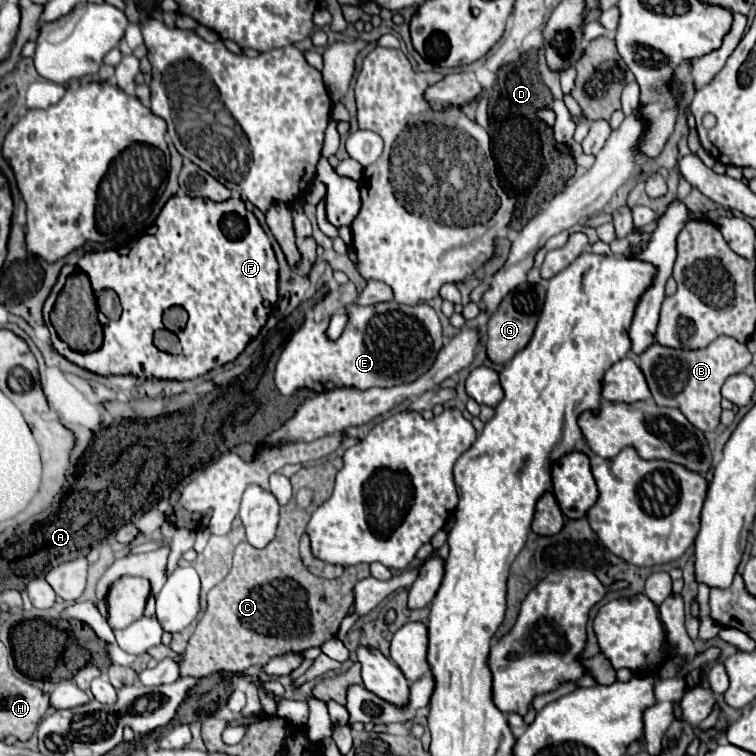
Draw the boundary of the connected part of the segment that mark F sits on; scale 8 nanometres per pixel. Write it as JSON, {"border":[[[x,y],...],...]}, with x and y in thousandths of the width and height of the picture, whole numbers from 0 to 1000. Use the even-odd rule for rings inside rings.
{"border":[[[228,259],[217,275],[212,278],[201,307],[190,310],[169,333],[169,339],[159,339],[153,331],[122,332],[114,336],[114,344],[103,344],[103,354],[111,357],[120,373],[126,390],[138,381],[153,384],[161,399],[161,418],[153,426],[143,426],[138,431],[138,452],[124,466],[97,464],[79,450],[66,426],[66,414],[75,397],[75,386],[81,386],[91,365],[91,351],[86,351],[75,373],[61,396],[56,415],[66,438],[69,458],[93,479],[116,487],[119,492],[143,497],[143,495],[180,495],[185,500],[225,500],[225,503],[251,503],[270,497],[286,484],[296,484],[307,479],[325,455],[344,439],[352,429],[357,407],[368,397],[368,347],[360,331],[360,323],[347,304],[339,286],[325,278],[320,262],[307,259],[296,267],[280,267],[251,259]],[[225,405],[241,405],[249,413],[249,429],[241,437],[241,466],[222,468],[212,466],[201,444],[214,434],[214,413]]]}

